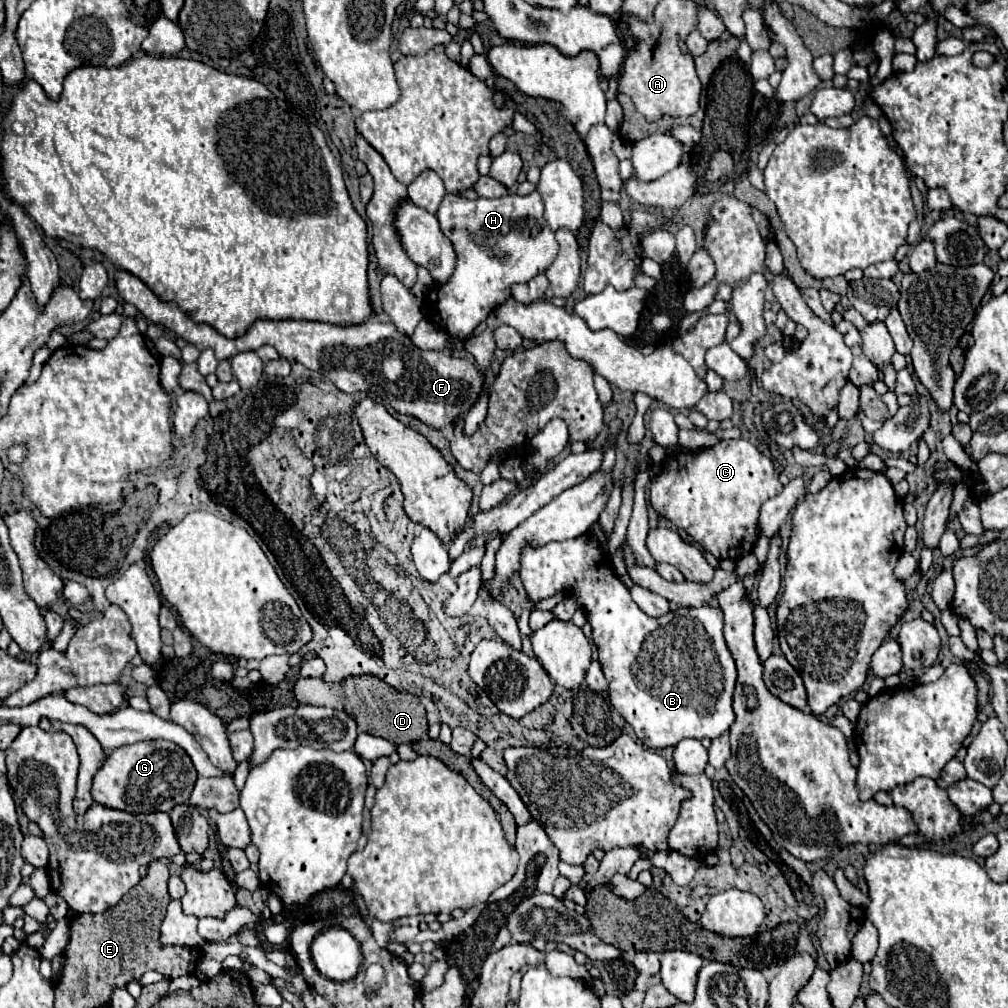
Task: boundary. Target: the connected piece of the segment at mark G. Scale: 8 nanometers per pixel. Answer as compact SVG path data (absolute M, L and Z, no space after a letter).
M140 741L114 749L92 781L92 799L98 805L126 811L126 813L150 813L170 811L172 807L190 799L196 783L196 769L186 753L172 741Z

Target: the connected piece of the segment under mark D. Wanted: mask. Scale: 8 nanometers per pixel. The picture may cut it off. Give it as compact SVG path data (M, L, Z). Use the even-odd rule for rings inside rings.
M362 675L362 677L348 677L342 683L324 683L322 679L304 679L300 677L294 683L294 697L298 703L308 703L308 705L322 705L322 707L332 707L338 711L346 711L356 723L358 729L382 739L388 739L394 745L402 743L414 743L420 739L428 737L428 721L426 721L426 711L416 695L410 693L398 693L384 681Z

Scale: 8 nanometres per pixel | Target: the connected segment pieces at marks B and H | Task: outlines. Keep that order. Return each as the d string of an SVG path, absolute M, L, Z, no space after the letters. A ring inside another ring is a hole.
M580 535L562 543L554 541L540 547L524 545L518 575L532 603L554 597L554 593L562 593L578 601L578 605L584 609L592 627L592 641L598 649L598 661L608 681L610 705L632 725L636 737L646 747L674 747L688 737L716 739L730 729L734 723L732 693L736 685L736 665L722 637L720 607L680 607L662 617L648 617L644 611L640 611L640 607L636 607L628 587L614 575L610 555L594 535Z
M532 191L526 197L506 195L500 199L474 199L474 201L446 193L436 215L442 233L454 243L458 265L452 279L446 285L440 285L438 289L432 289L428 293L428 303L432 311L438 315L440 329L460 339L468 337L492 313L494 305L510 295L512 283L530 281L530 277L544 273L558 253L558 243L554 239L554 233L546 225L544 205L538 191Z

